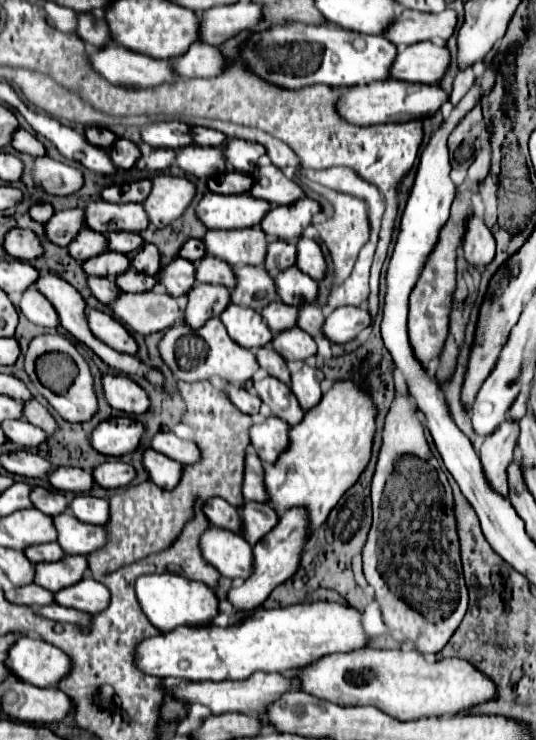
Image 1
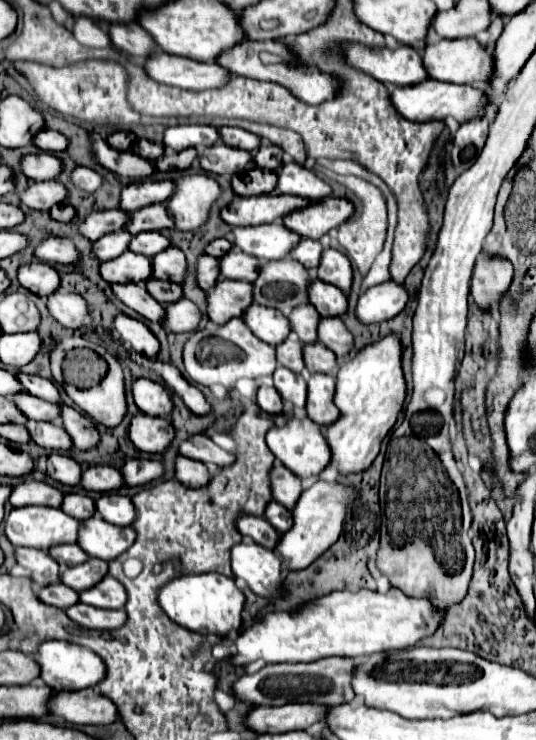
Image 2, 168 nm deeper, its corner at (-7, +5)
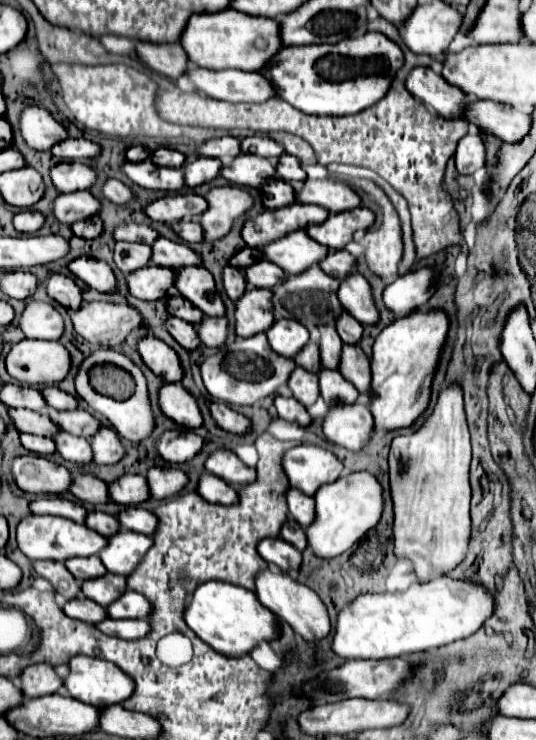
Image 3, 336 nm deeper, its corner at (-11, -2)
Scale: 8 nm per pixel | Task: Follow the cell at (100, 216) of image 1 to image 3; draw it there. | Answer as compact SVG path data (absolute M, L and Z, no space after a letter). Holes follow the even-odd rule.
M182 219L180 223L172 223L172 229L186 243L202 243L204 241L204 229L196 219Z

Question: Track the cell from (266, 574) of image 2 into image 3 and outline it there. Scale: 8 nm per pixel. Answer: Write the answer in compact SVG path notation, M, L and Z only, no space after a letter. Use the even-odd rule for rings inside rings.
M268 567L266 571L262 571L256 577L256 595L258 595L260 603L264 603L274 615L278 615L282 621L286 621L294 629L294 633L298 637L302 637L306 643L318 643L320 639L328 637L330 617L328 617L326 605L312 589L308 589L306 585L300 585L290 575Z

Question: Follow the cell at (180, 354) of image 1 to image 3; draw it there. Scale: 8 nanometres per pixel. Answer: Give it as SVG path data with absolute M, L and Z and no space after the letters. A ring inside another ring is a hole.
M264 333L254 335L250 339L236 339L226 349L210 355L202 365L202 379L208 393L228 405L254 405L268 395L272 395L278 387L288 383L290 373L294 371L294 359L278 355Z

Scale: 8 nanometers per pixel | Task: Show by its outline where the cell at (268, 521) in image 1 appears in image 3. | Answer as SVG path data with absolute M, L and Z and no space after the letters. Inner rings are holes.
M288 519L288 521L284 523L280 537L282 537L284 541L288 541L290 545L294 545L298 551L304 551L304 549L306 549L306 545L308 545L304 529L302 529L296 521L292 521L292 519Z

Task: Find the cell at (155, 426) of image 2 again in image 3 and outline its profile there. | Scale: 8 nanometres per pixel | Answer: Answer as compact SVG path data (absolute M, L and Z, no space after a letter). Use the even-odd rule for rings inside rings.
M188 429L166 431L158 439L158 453L170 463L186 463L196 457L204 447L204 439Z

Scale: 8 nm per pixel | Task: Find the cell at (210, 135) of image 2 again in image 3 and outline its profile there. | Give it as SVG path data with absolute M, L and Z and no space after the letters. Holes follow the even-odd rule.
M220 137L220 139L210 139L202 145L198 145L198 153L208 155L208 157L218 157L222 161L232 161L234 157L240 155L240 139L238 137Z

